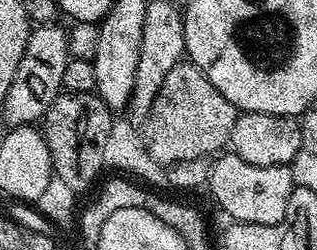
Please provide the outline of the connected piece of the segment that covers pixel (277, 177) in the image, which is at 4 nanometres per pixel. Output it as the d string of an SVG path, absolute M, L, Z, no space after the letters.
M230 151L211 161L211 197L235 223L281 223L281 219L285 219L285 207L289 207L289 195L295 187L290 165L253 167L253 163L245 163L245 159Z

